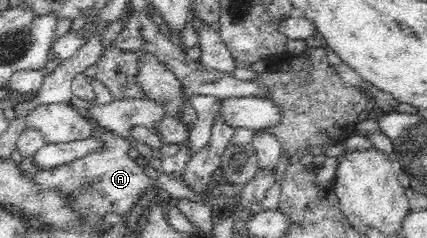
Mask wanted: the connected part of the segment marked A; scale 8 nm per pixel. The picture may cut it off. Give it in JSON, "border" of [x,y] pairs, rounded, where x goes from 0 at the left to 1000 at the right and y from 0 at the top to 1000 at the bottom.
{"border":[[[234,542],[218,576],[241,592],[237,639],[185,664],[173,681],[148,689],[133,714],[98,727],[82,744],[80,765],[96,790],[145,790],[164,815],[164,832],[185,874],[204,874],[220,903],[274,895],[297,903],[328,840],[330,815],[365,773],[354,744],[340,735],[333,697],[321,689],[304,592],[255,546]]]}

